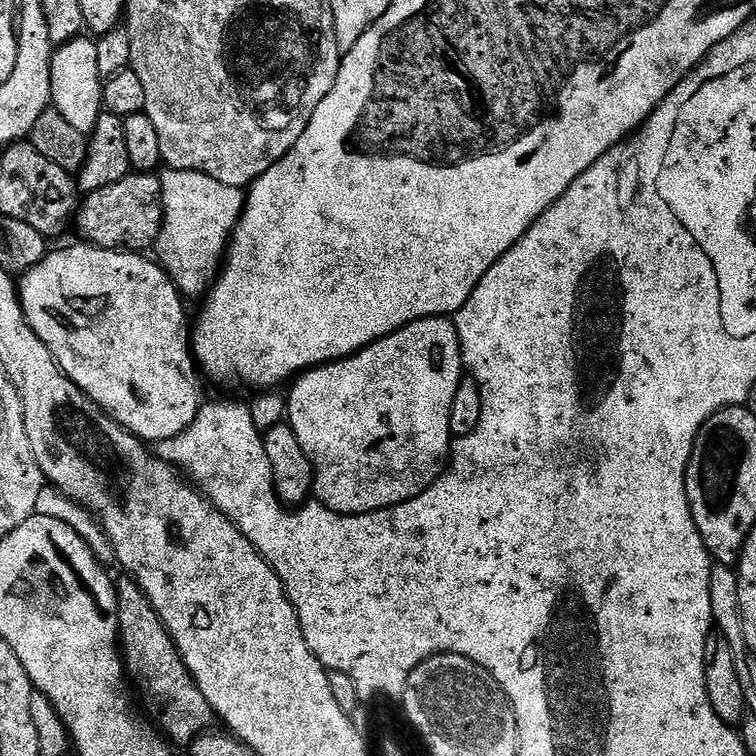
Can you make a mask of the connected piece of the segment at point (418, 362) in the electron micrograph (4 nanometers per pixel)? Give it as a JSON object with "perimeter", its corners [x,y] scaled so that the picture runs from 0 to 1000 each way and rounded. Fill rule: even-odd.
{"perimeter":[[[591,418],[549,423],[468,471],[401,493],[385,509],[386,520],[380,520],[378,560],[394,574],[413,612],[417,660],[438,677],[478,683],[520,672],[563,649],[587,623],[598,597],[595,537],[601,537],[601,521],[615,497],[608,448],[602,427]]]}

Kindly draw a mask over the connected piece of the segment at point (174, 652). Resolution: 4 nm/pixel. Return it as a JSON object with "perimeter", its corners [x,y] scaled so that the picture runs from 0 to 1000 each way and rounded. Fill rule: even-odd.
{"perimeter":[[[168,759],[155,761],[153,796],[159,845],[156,856],[168,893],[185,909],[185,921],[196,935],[200,951],[209,959],[210,967],[229,985],[253,985],[259,975],[282,962],[283,943],[278,929],[267,923],[267,913],[257,902],[251,886],[241,876],[238,861],[225,844],[214,817],[204,807],[204,802],[193,791],[193,786],[183,775],[177,763]]]}

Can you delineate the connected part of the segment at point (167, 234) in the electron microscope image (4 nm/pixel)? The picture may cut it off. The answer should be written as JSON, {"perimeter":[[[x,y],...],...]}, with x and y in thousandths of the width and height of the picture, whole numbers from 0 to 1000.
{"perimeter":[[[218,221],[210,234],[217,292],[206,316],[205,343],[245,393],[269,393],[291,362],[307,306],[323,280],[324,250],[299,246],[257,225]]]}

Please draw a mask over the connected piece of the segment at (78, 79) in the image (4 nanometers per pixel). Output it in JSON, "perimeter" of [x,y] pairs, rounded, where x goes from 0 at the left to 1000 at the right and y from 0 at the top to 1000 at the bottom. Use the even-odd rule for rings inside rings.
{"perimeter":[[[107,45],[70,67],[66,114],[67,142],[73,143],[77,151],[82,151],[98,172],[120,177],[138,140],[138,106],[130,93],[130,61],[126,52]]]}

